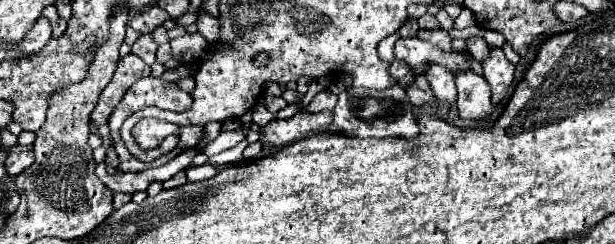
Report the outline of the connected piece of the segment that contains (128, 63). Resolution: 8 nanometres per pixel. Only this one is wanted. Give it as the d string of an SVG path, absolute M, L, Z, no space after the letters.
M133 54L123 56L123 58L119 60L119 64L117 64L117 70L115 70L111 82L109 82L107 88L101 92L99 102L97 102L95 110L91 112L91 122L93 122L93 126L95 126L95 128L103 126L103 124L109 120L111 112L115 110L115 106L121 102L121 98L123 98L123 94L127 92L127 88L129 88L135 80L139 80L139 78L143 78L143 76L149 76L149 72L151 72L151 66L147 66L147 64L145 64L143 60L139 60L137 56L133 56Z

